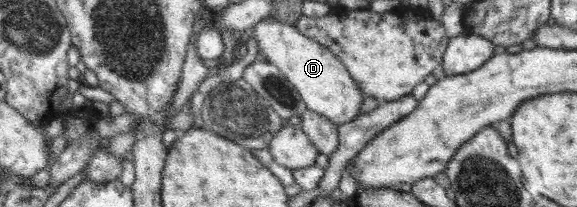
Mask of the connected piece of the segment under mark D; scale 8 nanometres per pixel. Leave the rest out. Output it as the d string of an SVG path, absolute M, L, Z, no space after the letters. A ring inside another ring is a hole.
M260 21L251 28L251 37L258 43L259 54L275 65L284 77L298 90L307 110L326 117L331 123L342 125L359 117L365 96L346 66L324 45L300 33L292 25L280 21Z

